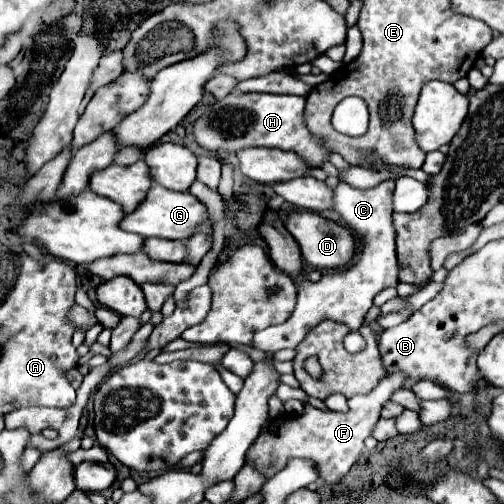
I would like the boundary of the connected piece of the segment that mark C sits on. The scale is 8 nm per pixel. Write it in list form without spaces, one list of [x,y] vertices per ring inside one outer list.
[[[383,180],[381,184],[359,190],[347,182],[339,182],[335,188],[335,210],[341,214],[343,224],[351,228],[359,240],[361,254],[355,256],[355,264],[341,270],[329,270],[315,284],[299,284],[299,298],[291,318],[279,326],[269,326],[253,336],[253,348],[263,352],[277,352],[283,348],[297,348],[305,334],[323,320],[335,320],[357,330],[363,324],[367,310],[373,306],[375,294],[387,286],[395,286],[397,280],[397,256],[395,256],[395,228],[393,228],[393,190],[395,180]]]

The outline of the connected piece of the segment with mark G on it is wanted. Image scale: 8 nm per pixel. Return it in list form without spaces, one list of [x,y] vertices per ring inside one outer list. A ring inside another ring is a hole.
[[[153,184],[143,204],[125,216],[121,222],[121,228],[127,232],[141,234],[143,238],[167,238],[167,240],[189,240],[195,232],[199,232],[199,226],[207,220],[207,208],[197,200],[191,192],[173,192],[167,188],[161,188],[159,184]]]

